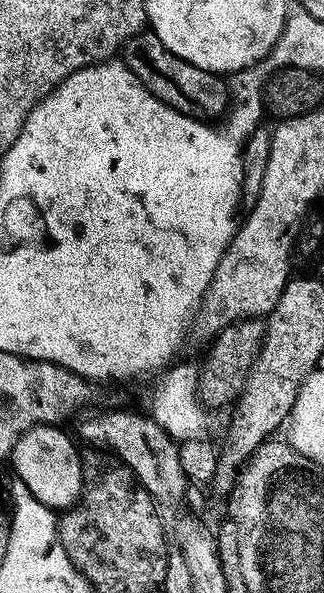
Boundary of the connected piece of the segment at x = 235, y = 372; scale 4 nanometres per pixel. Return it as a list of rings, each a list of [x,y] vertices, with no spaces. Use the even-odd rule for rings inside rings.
[[[250,319],[239,323],[232,323],[218,335],[213,336],[208,344],[209,352],[205,360],[199,363],[197,373],[197,397],[202,407],[225,407],[236,404],[241,398],[241,391],[245,387],[247,377],[251,373],[251,365],[261,352],[261,342],[265,340],[265,323],[261,319]]]

